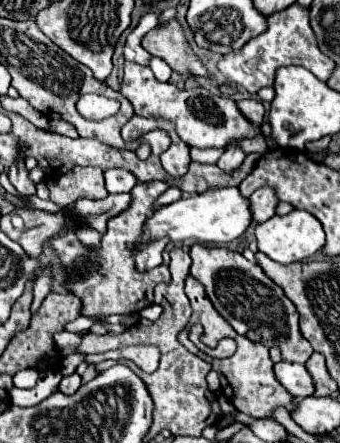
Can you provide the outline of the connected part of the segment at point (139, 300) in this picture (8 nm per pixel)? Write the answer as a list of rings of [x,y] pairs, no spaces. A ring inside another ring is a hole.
[[[163,181],[137,183],[131,191],[133,201],[131,201],[129,209],[125,209],[117,217],[109,219],[107,233],[101,237],[99,253],[93,253],[87,247],[83,247],[73,233],[51,239],[53,249],[57,249],[57,253],[61,257],[61,265],[67,269],[69,291],[83,301],[83,315],[97,317],[97,315],[115,315],[115,313],[121,313],[121,315],[139,313],[143,307],[153,303],[153,287],[157,283],[169,279],[167,265],[159,265],[151,271],[139,273],[135,269],[133,257],[127,251],[139,237],[147,215],[153,213],[155,199],[159,195],[163,195],[163,191],[167,191],[167,187],[169,185]]]

